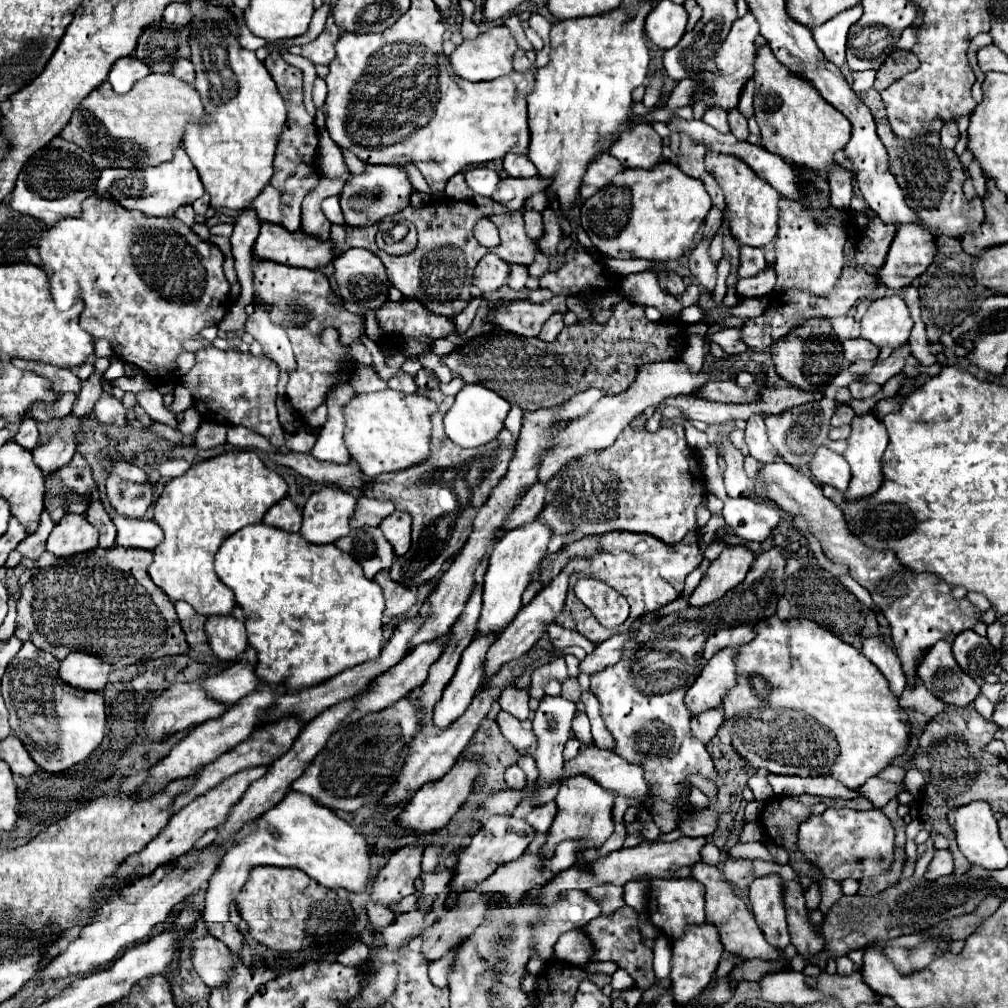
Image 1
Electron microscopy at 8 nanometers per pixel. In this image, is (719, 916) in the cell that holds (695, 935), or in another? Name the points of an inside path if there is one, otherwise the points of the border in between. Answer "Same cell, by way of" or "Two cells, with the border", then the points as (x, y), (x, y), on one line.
Two cells, with the border (705, 923), (712, 923), (718, 929), (718, 934), (720, 935), (720, 942), (723, 944), (723, 947), (725, 948), (726, 955)

